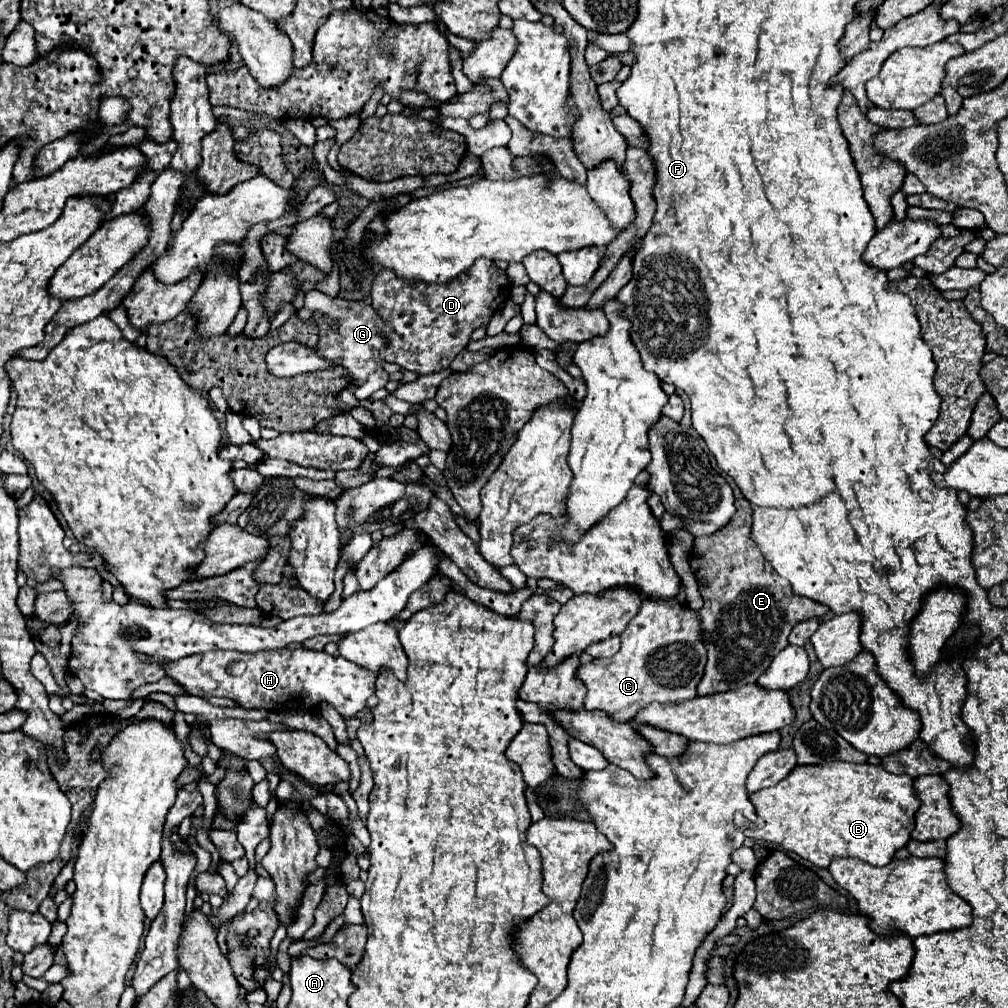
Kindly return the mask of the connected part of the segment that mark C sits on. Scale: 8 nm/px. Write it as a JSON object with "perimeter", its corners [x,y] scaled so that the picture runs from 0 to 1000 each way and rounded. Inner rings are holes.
{"perimeter":[[[639,595],[639,597],[637,597],[637,603],[635,603],[635,607],[633,607],[633,611],[623,619],[623,623],[615,629],[615,633],[617,633],[617,643],[615,643],[607,653],[593,653],[593,655],[587,655],[585,659],[577,659],[577,661],[573,663],[573,673],[577,673],[579,679],[581,679],[581,683],[583,683],[583,688],[581,688],[581,694],[579,694],[579,698],[581,698],[583,704],[599,704],[599,706],[603,706],[609,714],[613,714],[613,716],[623,716],[623,714],[627,714],[627,712],[631,710],[631,706],[635,706],[637,702],[641,702],[641,700],[647,698],[647,696],[657,696],[657,698],[661,698],[661,696],[679,696],[679,694],[690,692],[690,681],[692,681],[692,677],[696,675],[698,661],[700,661],[700,641],[698,641],[698,637],[696,637],[696,619],[694,619],[694,615],[692,615],[692,607],[690,607],[690,605],[683,603],[681,599],[673,599],[673,597],[649,597],[649,595]]]}

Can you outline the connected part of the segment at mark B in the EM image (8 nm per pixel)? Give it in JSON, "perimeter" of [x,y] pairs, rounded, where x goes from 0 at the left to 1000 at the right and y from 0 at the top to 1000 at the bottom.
{"perimeter":[[[823,754],[823,758],[790,760],[778,774],[764,782],[744,788],[750,800],[750,815],[738,821],[738,827],[752,835],[768,835],[778,843],[790,845],[812,861],[821,861],[827,849],[847,849],[867,859],[879,859],[891,841],[897,841],[907,821],[907,808],[913,794],[907,786],[907,772],[901,768],[883,768],[875,758],[841,758],[837,754]]]}

